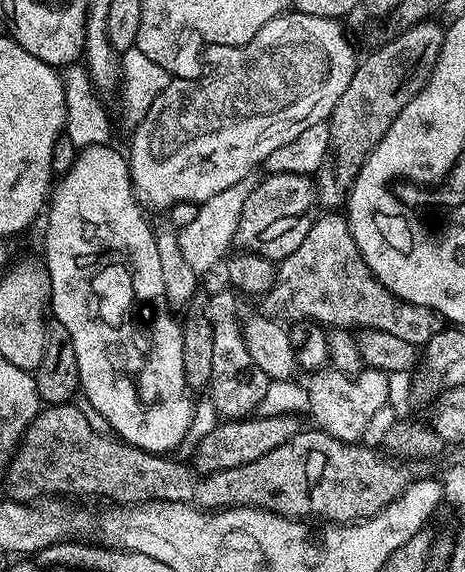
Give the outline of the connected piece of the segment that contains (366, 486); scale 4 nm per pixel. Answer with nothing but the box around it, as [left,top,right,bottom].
[205,428,409,524]

